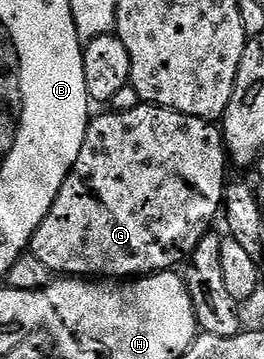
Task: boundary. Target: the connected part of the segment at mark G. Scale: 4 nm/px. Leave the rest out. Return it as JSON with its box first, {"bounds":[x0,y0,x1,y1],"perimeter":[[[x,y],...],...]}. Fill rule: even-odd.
{"bounds":[28,104,228,280],"perimeter":[[[140,104],[131,110],[114,110],[110,114],[102,114],[91,117],[86,125],[84,144],[80,148],[80,156],[76,156],[74,166],[69,176],[64,180],[48,216],[36,228],[28,247],[29,253],[36,256],[48,268],[58,276],[89,276],[94,280],[133,280],[139,276],[170,272],[181,267],[190,257],[190,253],[200,244],[204,235],[211,233],[214,217],[219,217],[224,206],[224,195],[228,185],[226,178],[226,166],[228,167],[228,155],[226,143],[222,137],[221,129],[213,121],[181,114],[179,110],[169,110],[163,106],[151,106]]]}

